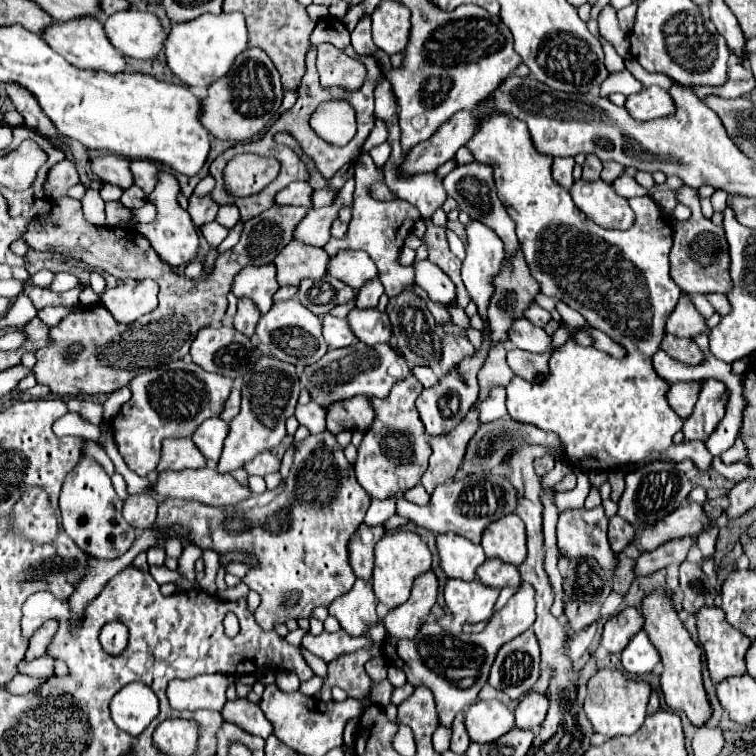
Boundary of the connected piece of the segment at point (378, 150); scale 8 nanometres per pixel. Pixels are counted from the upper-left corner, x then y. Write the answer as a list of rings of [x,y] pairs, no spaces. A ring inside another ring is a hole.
[[[382,143],[382,145],[378,145],[378,147],[374,147],[372,149],[372,159],[374,159],[374,163],[376,163],[376,167],[380,167],[380,165],[384,165],[386,163],[386,159],[388,159],[388,155],[390,155],[390,145],[388,143]]]

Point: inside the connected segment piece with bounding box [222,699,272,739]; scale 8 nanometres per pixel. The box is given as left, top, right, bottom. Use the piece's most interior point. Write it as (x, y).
(248, 716)

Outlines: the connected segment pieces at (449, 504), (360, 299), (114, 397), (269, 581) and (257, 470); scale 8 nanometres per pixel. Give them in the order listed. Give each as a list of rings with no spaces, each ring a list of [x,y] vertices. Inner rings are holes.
[[[470,475],[462,481],[446,481],[438,485],[430,497],[430,503],[420,507],[406,501],[402,495],[396,497],[396,515],[412,521],[418,527],[424,527],[432,533],[456,533],[472,543],[480,543],[480,535],[486,525],[498,521],[502,515],[514,513],[518,507],[518,493],[514,485],[500,475]]]
[[[374,279],[374,283],[366,283],[366,287],[362,287],[362,291],[358,291],[356,297],[356,309],[374,309],[378,305],[378,299],[382,295],[382,283],[380,279]]]
[[[123,387],[113,392],[103,403],[103,418],[105,421],[111,421],[119,412],[125,403],[131,398],[130,388]]]
[[[330,431],[322,435],[310,435],[308,439],[296,443],[294,465],[278,493],[266,491],[264,495],[252,495],[248,501],[230,507],[212,507],[200,501],[184,501],[184,499],[166,499],[160,503],[156,527],[164,529],[172,523],[182,523],[190,527],[190,541],[196,543],[200,549],[214,549],[216,553],[228,551],[250,551],[258,557],[260,567],[250,569],[244,577],[244,583],[262,597],[260,607],[256,609],[254,617],[264,629],[272,629],[274,621],[284,623],[284,619],[308,619],[312,609],[318,605],[330,605],[336,597],[348,593],[356,581],[354,571],[348,561],[348,541],[354,531],[362,525],[364,513],[370,505],[370,495],[358,487],[358,481],[352,479],[354,467],[346,461],[342,447],[338,445],[336,437]],[[298,591],[300,601],[292,607],[286,607],[286,595]]]
[[[264,451],[264,453],[256,455],[252,461],[248,461],[244,465],[244,469],[246,469],[248,475],[266,475],[270,471],[278,471],[280,469],[280,459],[274,453]]]

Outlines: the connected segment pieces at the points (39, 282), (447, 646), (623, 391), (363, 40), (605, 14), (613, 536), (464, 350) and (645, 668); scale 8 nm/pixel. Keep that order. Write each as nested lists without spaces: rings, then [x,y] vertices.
[[[42,269],[42,271],[38,271],[36,275],[32,275],[28,281],[30,281],[30,285],[34,285],[34,287],[45,288],[51,284],[54,278],[54,273],[48,271],[48,269]]]
[[[520,583],[518,593],[500,611],[494,613],[494,617],[488,621],[488,625],[480,633],[452,635],[452,633],[446,633],[438,623],[424,623],[414,639],[386,637],[386,643],[382,649],[384,649],[384,655],[388,657],[388,663],[400,667],[406,673],[410,685],[414,687],[424,685],[432,691],[440,725],[450,727],[454,717],[462,711],[462,707],[478,699],[480,689],[488,681],[488,673],[494,663],[496,651],[504,643],[512,641],[516,635],[532,627],[536,619],[534,605],[536,605],[534,589],[528,587],[528,583]]]
[[[506,115],[488,117],[482,121],[482,129],[466,145],[472,149],[476,161],[492,165],[498,197],[516,223],[524,259],[540,285],[540,293],[570,305],[594,329],[604,331],[628,351],[626,359],[614,359],[594,347],[580,347],[572,337],[568,337],[568,341],[552,353],[548,363],[548,377],[542,381],[514,377],[506,385],[506,407],[510,417],[556,433],[562,439],[566,457],[578,469],[584,469],[584,463],[590,465],[586,469],[634,465],[652,451],[668,449],[672,445],[672,437],[682,429],[682,419],[678,419],[678,415],[666,403],[668,383],[660,379],[652,367],[652,357],[660,349],[660,341],[664,337],[666,319],[674,311],[680,297],[678,285],[672,283],[668,273],[672,227],[666,219],[666,213],[656,207],[652,197],[634,197],[630,199],[630,205],[636,207],[634,227],[626,231],[608,231],[598,227],[574,205],[570,193],[554,183],[552,157],[536,151],[536,147],[530,143],[526,125],[518,119],[510,119]]]
[[[370,17],[362,19],[356,29],[352,31],[352,47],[358,55],[372,55],[376,51],[372,39],[370,39]]]
[[[604,7],[598,15],[598,27],[600,27],[600,33],[614,45],[614,49],[624,57],[628,59],[630,57],[630,45],[626,43],[626,33],[618,27],[618,19],[616,19],[616,11],[612,7]]]
[[[612,517],[610,525],[608,525],[608,541],[614,553],[620,553],[628,543],[630,543],[630,535],[634,535],[634,527],[630,523],[626,523],[622,517]]]
[[[444,333],[442,359],[440,359],[440,367],[442,367],[444,375],[446,375],[446,371],[450,371],[450,367],[454,367],[454,363],[462,361],[462,355],[470,355],[470,351],[472,351],[472,343],[464,335]]]
[[[644,631],[636,633],[630,641],[630,645],[622,651],[622,665],[630,675],[646,675],[652,673],[658,665],[660,655],[656,647],[650,643],[650,639],[644,635]]]

